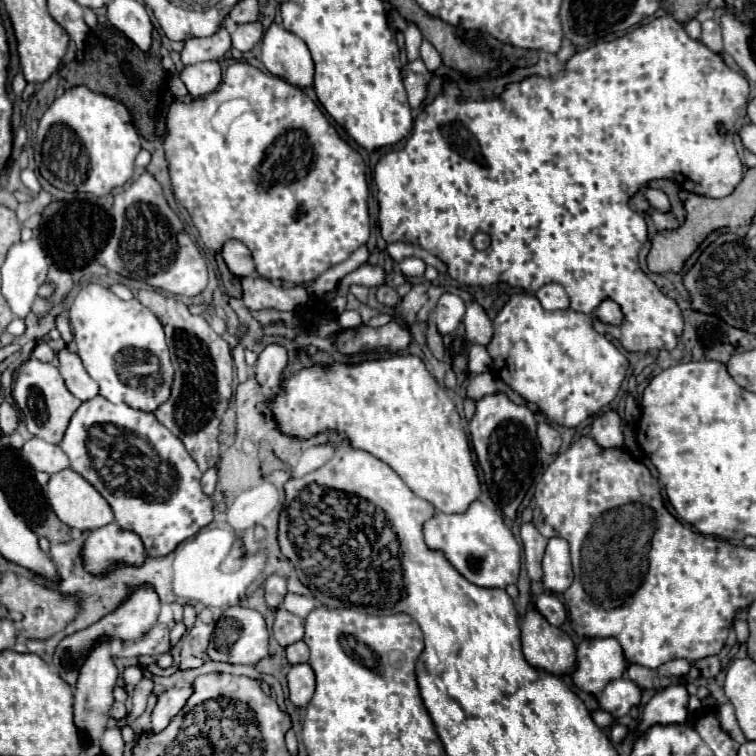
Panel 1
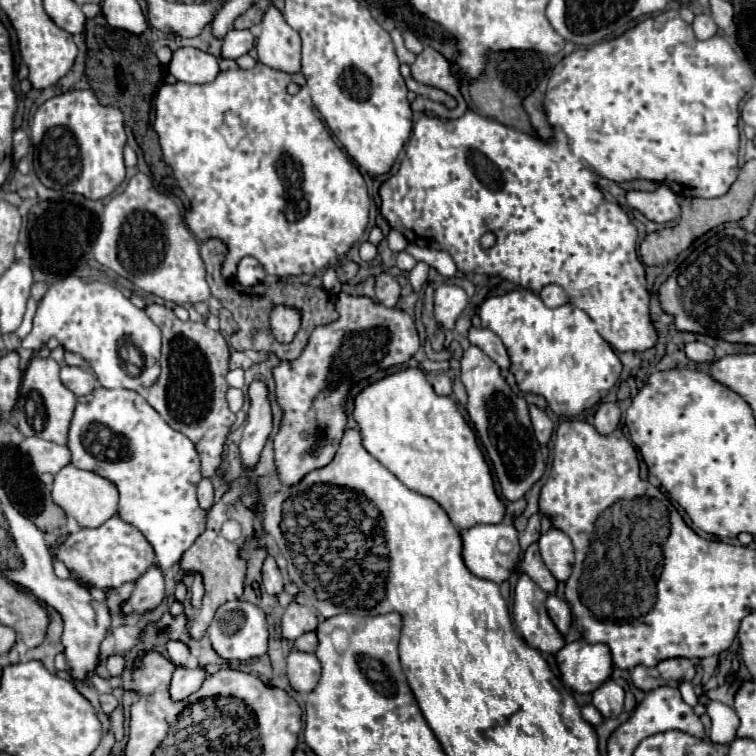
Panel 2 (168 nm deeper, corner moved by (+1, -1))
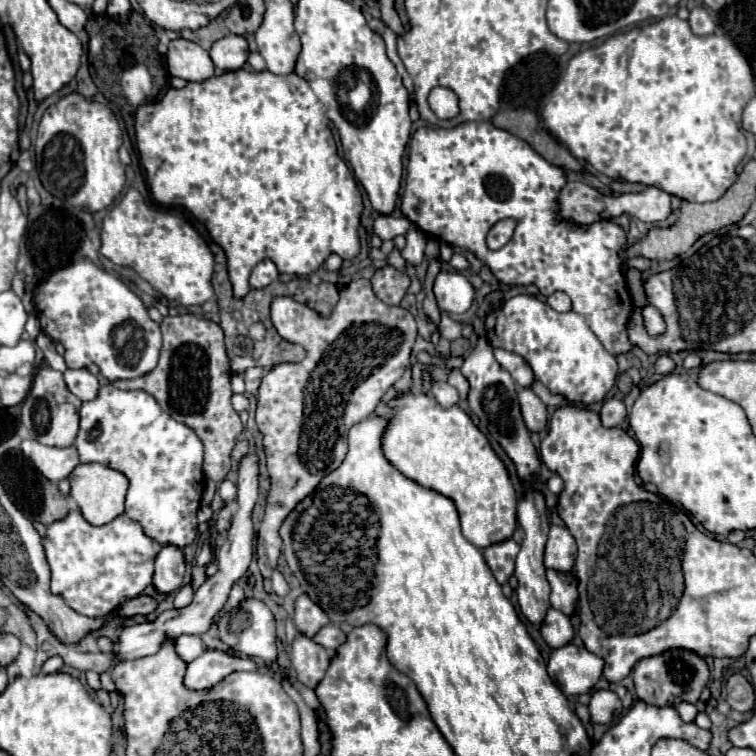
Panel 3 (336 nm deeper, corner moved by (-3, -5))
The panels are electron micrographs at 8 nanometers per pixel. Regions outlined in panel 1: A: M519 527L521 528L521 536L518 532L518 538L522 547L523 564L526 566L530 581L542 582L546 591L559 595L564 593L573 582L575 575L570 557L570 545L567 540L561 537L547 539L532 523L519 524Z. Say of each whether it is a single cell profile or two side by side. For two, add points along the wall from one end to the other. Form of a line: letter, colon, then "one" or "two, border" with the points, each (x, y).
A: two, border (548, 539), (541, 561), (542, 581)

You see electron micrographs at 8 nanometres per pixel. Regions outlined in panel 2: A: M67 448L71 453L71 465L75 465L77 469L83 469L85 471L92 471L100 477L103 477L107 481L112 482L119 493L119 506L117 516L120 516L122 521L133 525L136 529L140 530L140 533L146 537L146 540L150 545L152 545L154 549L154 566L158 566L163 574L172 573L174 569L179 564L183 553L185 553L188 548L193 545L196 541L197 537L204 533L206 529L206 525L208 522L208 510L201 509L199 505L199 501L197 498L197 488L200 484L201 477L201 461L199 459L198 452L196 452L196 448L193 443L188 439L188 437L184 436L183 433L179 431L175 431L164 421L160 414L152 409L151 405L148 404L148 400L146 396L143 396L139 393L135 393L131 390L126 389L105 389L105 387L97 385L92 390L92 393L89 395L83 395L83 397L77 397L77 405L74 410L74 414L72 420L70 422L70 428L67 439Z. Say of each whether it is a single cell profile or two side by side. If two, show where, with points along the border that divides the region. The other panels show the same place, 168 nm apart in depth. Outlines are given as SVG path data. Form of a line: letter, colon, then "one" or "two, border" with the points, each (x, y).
A: one

